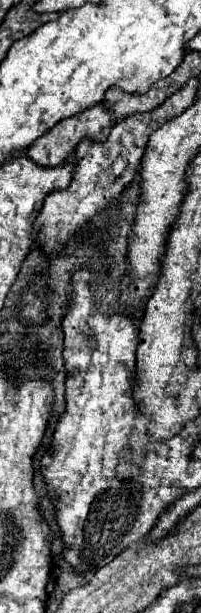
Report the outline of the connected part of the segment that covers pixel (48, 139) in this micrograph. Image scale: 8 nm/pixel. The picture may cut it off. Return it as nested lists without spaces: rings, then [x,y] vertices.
[[[97,103],[93,107],[87,107],[85,111],[73,115],[73,117],[67,117],[63,121],[59,121],[53,129],[49,129],[45,135],[41,135],[29,149],[29,157],[39,163],[39,165],[51,165],[55,167],[59,161],[63,161],[63,157],[71,155],[75,151],[75,147],[79,145],[79,141],[83,137],[95,137],[95,141],[105,141],[107,139],[107,133],[111,131],[115,123],[115,117],[111,113],[111,109],[105,105],[105,103]]]

